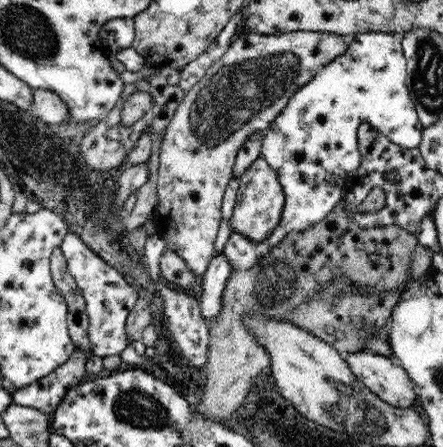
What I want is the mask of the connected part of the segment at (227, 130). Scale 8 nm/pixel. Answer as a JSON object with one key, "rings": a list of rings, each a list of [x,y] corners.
{"rings":[[[244,30],[241,32],[227,48],[227,51],[217,60],[207,71],[205,75],[185,93],[182,103],[179,103],[175,115],[169,122],[164,132],[164,137],[159,145],[159,161],[157,175],[157,194],[158,203],[154,211],[153,223],[157,226],[157,231],[163,236],[166,248],[177,252],[180,258],[184,260],[186,267],[189,267],[195,274],[201,275],[205,273],[210,265],[210,262],[215,257],[215,243],[222,218],[222,200],[227,189],[227,183],[231,181],[233,176],[233,167],[236,161],[236,155],[242,148],[243,142],[253,132],[263,132],[270,126],[270,123],[279,115],[279,112],[289,103],[291,96],[299,91],[306,83],[309,83],[316,73],[333,59],[337,59],[339,55],[345,55],[347,51],[347,42],[345,36],[327,32],[318,31],[291,31],[291,33],[279,33],[279,35],[261,35],[251,31]]]}

